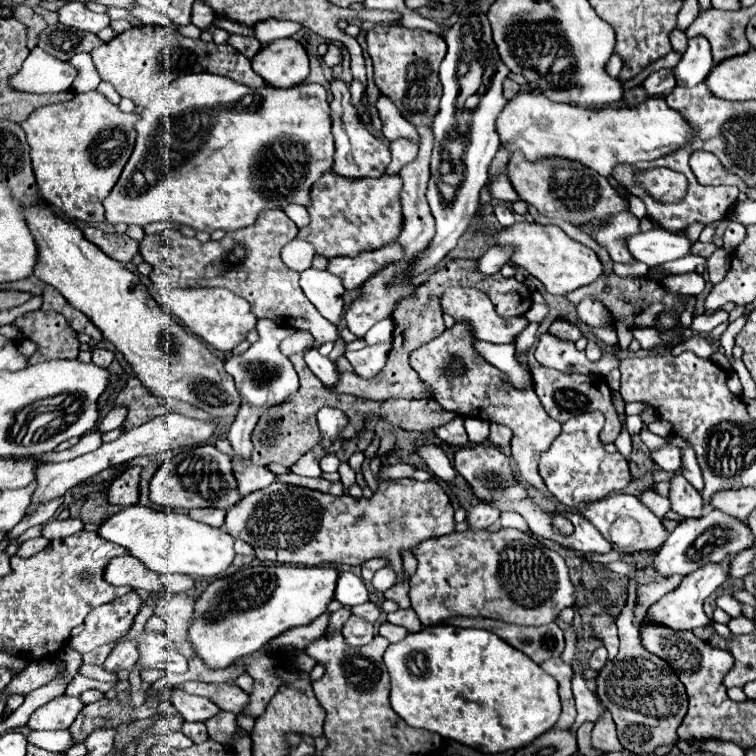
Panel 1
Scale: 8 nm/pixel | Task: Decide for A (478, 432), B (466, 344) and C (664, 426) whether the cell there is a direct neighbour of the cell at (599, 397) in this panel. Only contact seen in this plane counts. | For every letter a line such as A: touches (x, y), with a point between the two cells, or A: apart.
A: apart
B: touches (543, 407)
C: apart

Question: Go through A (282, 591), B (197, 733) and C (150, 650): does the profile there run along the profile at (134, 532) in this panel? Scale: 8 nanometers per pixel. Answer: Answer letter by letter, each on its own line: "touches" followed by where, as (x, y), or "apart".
A: touches (217, 577)
B: apart
C: apart

